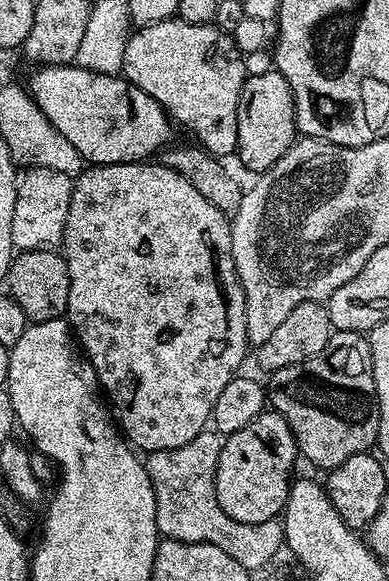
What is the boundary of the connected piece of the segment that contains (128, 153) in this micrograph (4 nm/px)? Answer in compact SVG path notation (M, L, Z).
M47 64L33 69L28 91L36 106L48 118L51 126L81 154L87 165L137 164L157 157L171 143L172 121L165 108L156 98L144 94L125 75L108 72L93 72L73 64Z

